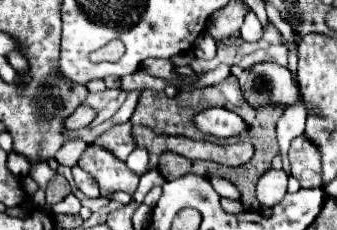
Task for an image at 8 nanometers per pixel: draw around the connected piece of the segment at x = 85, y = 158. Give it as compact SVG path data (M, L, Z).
M89 144L83 156L79 158L79 168L89 172L101 188L101 194L127 192L133 194L139 186L139 174L131 172L125 162L117 160L109 150Z

